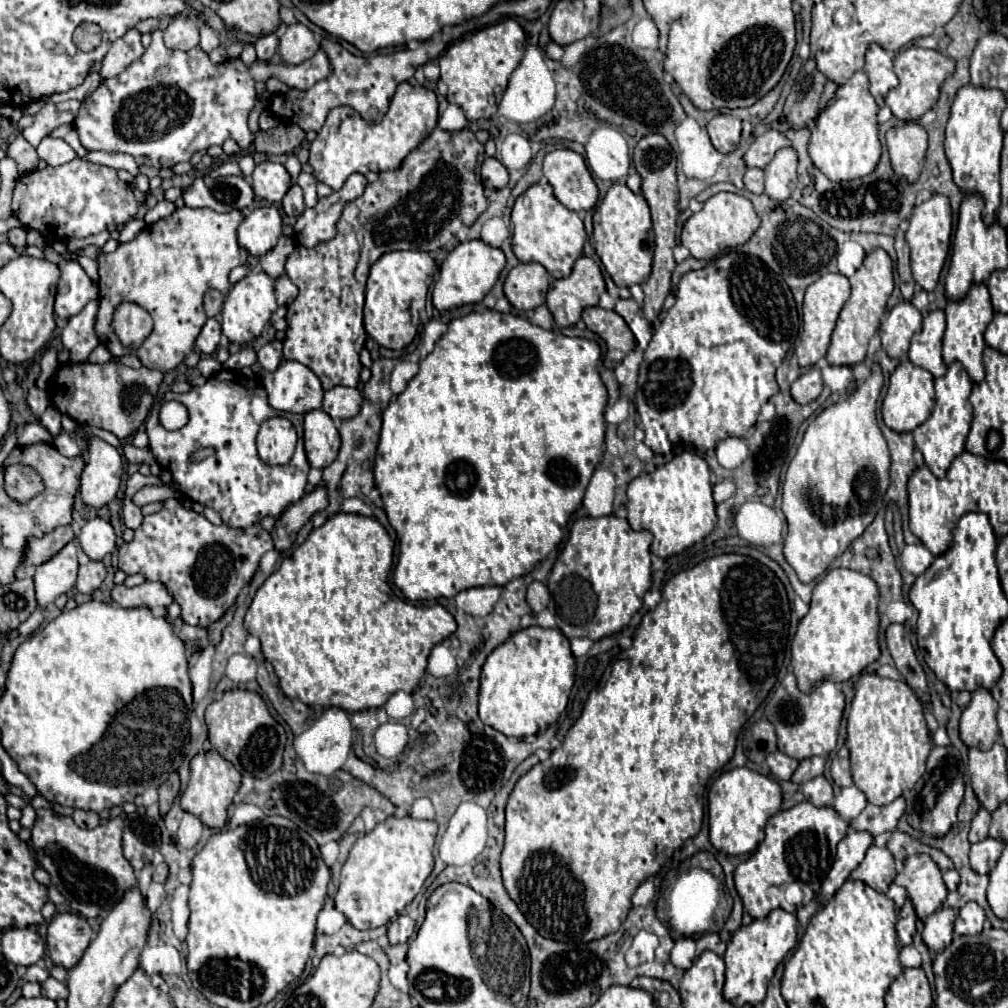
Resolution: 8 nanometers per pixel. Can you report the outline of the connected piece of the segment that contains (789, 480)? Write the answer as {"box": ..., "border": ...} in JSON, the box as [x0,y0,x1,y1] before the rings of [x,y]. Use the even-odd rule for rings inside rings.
{"box":[783,364,891,584],"border":[[[871,364],[869,378],[859,384],[845,400],[827,406],[805,430],[805,438],[789,464],[785,484],[783,484],[783,514],[789,524],[789,534],[785,538],[785,560],[797,572],[803,584],[813,582],[823,576],[827,566],[841,556],[851,540],[859,538],[863,530],[873,522],[877,510],[883,504],[883,496],[891,484],[889,480],[889,452],[885,438],[877,426],[877,398],[883,386],[881,366]]]}

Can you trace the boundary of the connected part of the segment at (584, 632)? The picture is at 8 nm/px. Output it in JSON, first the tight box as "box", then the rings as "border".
{"box":[547,516,651,640],"border":[[[617,516],[579,518],[559,554],[547,588],[555,602],[557,628],[567,636],[601,640],[619,632],[643,606],[643,594],[651,588],[651,532],[635,532]]]}

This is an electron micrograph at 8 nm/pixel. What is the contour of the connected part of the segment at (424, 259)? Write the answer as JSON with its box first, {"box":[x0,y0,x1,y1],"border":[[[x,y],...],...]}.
{"box":[365,252,437,350],"border":[[[387,252],[373,266],[365,294],[365,330],[373,340],[391,350],[409,346],[419,328],[419,312],[425,308],[425,298],[437,270],[429,252]]]}

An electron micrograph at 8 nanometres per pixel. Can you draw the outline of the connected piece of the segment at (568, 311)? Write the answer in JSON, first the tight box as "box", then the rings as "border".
{"box":[547,256,605,328],"border":[[[581,256],[569,278],[555,280],[547,292],[547,308],[551,310],[555,322],[561,328],[579,322],[581,312],[589,306],[597,306],[601,292],[605,292],[605,282],[599,266]]]}

